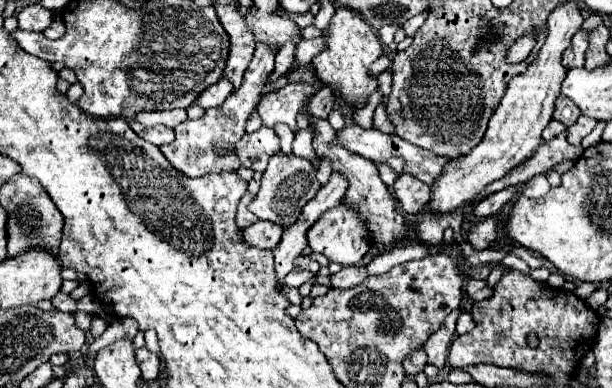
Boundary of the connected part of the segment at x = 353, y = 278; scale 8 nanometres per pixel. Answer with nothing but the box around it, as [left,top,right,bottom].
[331,266,367,288]

